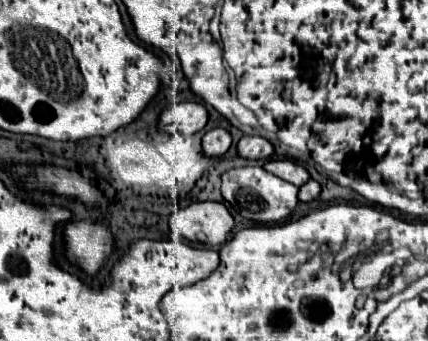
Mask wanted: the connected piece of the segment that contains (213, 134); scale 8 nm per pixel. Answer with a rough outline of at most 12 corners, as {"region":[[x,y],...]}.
{"region":[[213,128],[203,136],[203,152],[221,156],[231,146],[231,134]]}

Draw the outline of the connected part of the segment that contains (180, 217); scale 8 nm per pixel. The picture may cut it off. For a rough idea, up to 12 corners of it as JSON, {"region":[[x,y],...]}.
{"region":[[195,202],[169,215],[189,242],[221,246],[233,216],[221,202]]}

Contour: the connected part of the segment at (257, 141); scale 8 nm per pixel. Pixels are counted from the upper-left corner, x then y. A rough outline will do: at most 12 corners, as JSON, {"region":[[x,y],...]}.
{"region":[[243,136],[237,150],[247,160],[273,154],[271,142],[261,136]]}

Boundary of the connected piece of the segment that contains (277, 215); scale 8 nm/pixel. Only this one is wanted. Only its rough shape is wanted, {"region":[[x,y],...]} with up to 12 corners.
{"region":[[261,166],[223,172],[221,196],[253,222],[285,220],[297,186]]}

